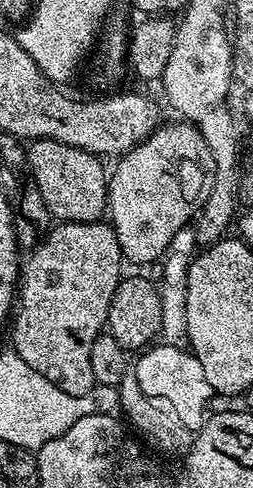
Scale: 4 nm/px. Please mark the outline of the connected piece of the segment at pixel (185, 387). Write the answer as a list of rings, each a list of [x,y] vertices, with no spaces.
[[[160,344],[143,350],[137,356],[139,359],[137,363],[135,360],[132,370],[138,385],[147,396],[168,402],[169,407],[175,410],[180,423],[197,433],[207,420],[208,410],[206,411],[205,406],[214,395],[202,363],[185,348]]]

